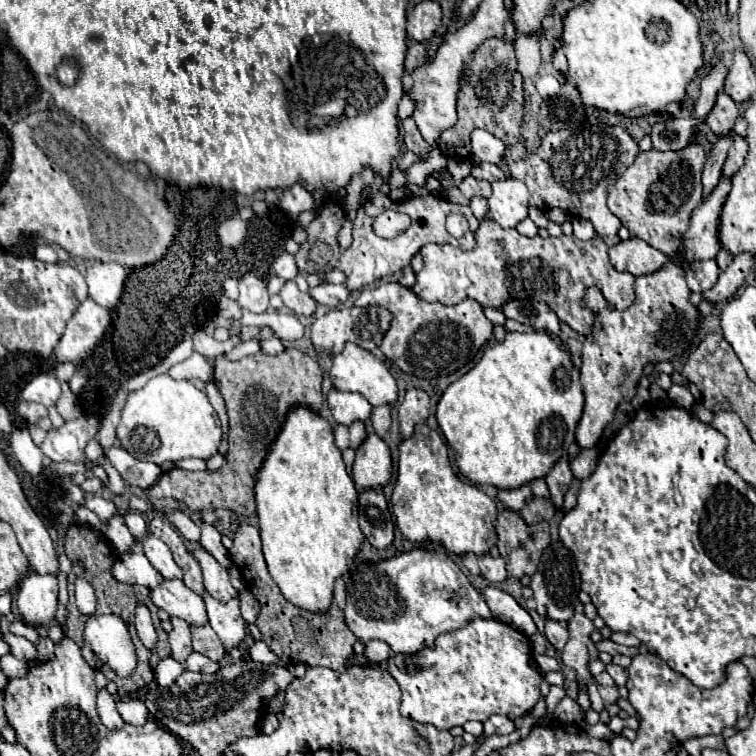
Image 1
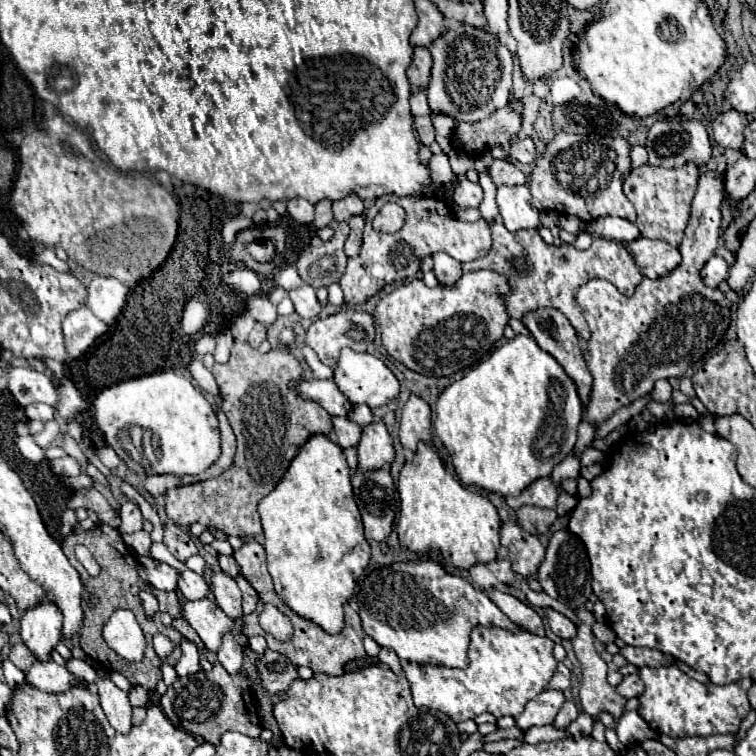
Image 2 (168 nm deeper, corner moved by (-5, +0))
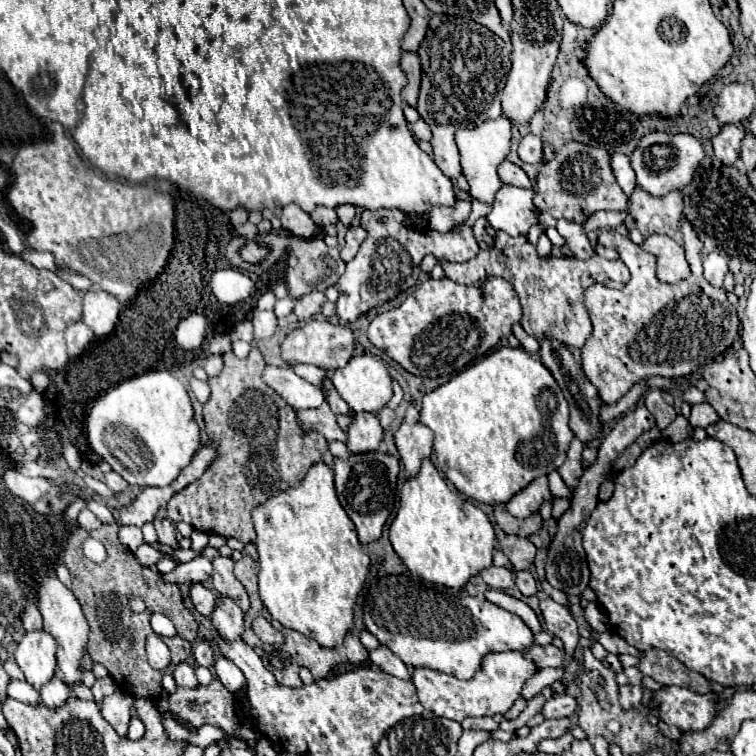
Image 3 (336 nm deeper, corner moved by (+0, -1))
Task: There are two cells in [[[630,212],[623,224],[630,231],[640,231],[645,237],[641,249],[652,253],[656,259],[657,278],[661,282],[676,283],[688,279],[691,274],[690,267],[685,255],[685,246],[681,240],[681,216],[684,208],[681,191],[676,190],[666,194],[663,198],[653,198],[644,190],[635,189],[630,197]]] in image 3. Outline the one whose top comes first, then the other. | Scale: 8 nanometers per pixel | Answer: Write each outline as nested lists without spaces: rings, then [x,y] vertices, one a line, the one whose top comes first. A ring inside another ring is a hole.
[[[635,189],[630,200],[630,212],[623,223],[628,231],[638,230],[644,237],[662,234],[681,240],[684,208],[681,191],[676,190],[663,198],[653,198],[644,190]]]
[[[652,234],[645,237],[641,249],[656,257],[657,278],[661,282],[676,283],[690,276],[691,271],[682,241],[662,234]]]

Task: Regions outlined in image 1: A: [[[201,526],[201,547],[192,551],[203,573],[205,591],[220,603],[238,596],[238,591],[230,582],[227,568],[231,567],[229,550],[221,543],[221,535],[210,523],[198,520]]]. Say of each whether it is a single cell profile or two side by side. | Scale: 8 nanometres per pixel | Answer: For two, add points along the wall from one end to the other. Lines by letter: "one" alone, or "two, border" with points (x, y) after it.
A: two, border (201, 547), (205, 548), (226, 568)

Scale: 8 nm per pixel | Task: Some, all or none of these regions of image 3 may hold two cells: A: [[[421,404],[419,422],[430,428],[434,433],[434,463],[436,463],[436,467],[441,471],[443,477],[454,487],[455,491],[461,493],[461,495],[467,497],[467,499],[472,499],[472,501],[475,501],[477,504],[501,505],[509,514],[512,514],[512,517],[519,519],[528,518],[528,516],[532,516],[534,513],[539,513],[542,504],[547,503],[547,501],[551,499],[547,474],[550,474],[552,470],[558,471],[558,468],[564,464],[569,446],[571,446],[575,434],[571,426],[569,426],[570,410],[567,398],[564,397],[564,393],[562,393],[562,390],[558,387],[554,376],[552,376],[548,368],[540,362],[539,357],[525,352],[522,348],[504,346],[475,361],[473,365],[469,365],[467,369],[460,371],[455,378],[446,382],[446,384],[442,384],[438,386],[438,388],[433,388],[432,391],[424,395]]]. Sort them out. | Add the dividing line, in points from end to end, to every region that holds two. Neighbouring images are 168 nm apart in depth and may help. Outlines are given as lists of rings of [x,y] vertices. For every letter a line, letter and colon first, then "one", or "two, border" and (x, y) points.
A: two, border (546, 476), (539, 475), (530, 481), (502, 506)

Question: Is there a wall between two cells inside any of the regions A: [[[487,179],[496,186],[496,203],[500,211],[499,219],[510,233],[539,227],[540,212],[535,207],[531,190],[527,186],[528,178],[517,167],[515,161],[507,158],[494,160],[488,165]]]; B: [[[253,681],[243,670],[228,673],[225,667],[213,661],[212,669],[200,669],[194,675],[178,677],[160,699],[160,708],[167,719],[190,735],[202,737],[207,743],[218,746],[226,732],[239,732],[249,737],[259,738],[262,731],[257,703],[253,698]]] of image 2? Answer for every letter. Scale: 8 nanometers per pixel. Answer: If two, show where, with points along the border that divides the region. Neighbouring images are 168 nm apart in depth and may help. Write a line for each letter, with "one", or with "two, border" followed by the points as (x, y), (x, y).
A: two, border (525, 184), (501, 184), (496, 186)
B: one

